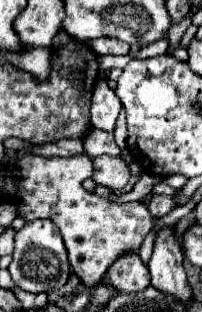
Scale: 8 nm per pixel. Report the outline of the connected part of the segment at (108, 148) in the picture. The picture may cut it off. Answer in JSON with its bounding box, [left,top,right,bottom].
[84,128,120,158]

